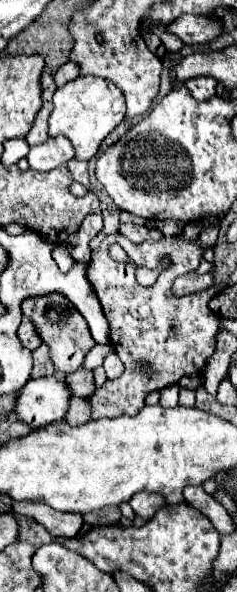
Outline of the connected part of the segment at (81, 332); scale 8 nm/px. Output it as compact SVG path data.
M60 293L50 297L30 297L22 301L22 313L36 325L42 341L50 347L50 359L60 373L72 373L82 367L86 353L96 345L90 335L90 329L78 309Z

